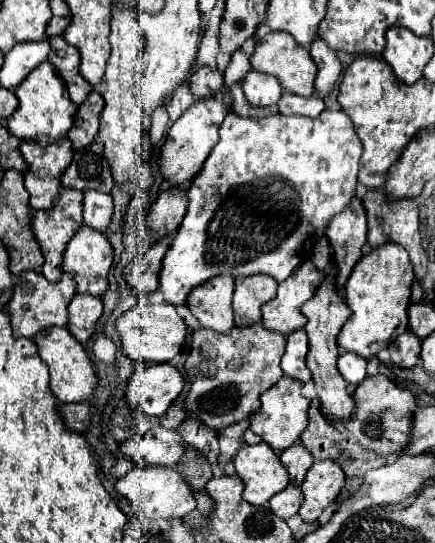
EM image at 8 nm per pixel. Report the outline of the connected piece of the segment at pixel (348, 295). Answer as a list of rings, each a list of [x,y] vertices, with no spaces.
[[[399,244],[377,246],[355,264],[345,284],[345,302],[353,314],[337,336],[337,346],[347,350],[337,358],[337,368],[349,384],[359,384],[359,380],[367,376],[367,360],[363,358],[377,354],[375,344],[385,344],[407,330],[407,306],[413,280],[415,274],[409,256],[405,248],[399,248]]]

